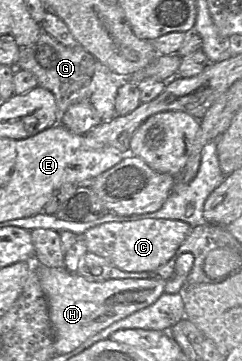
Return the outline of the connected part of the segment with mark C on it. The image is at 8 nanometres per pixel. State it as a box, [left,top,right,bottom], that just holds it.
[78,219,191,272]

